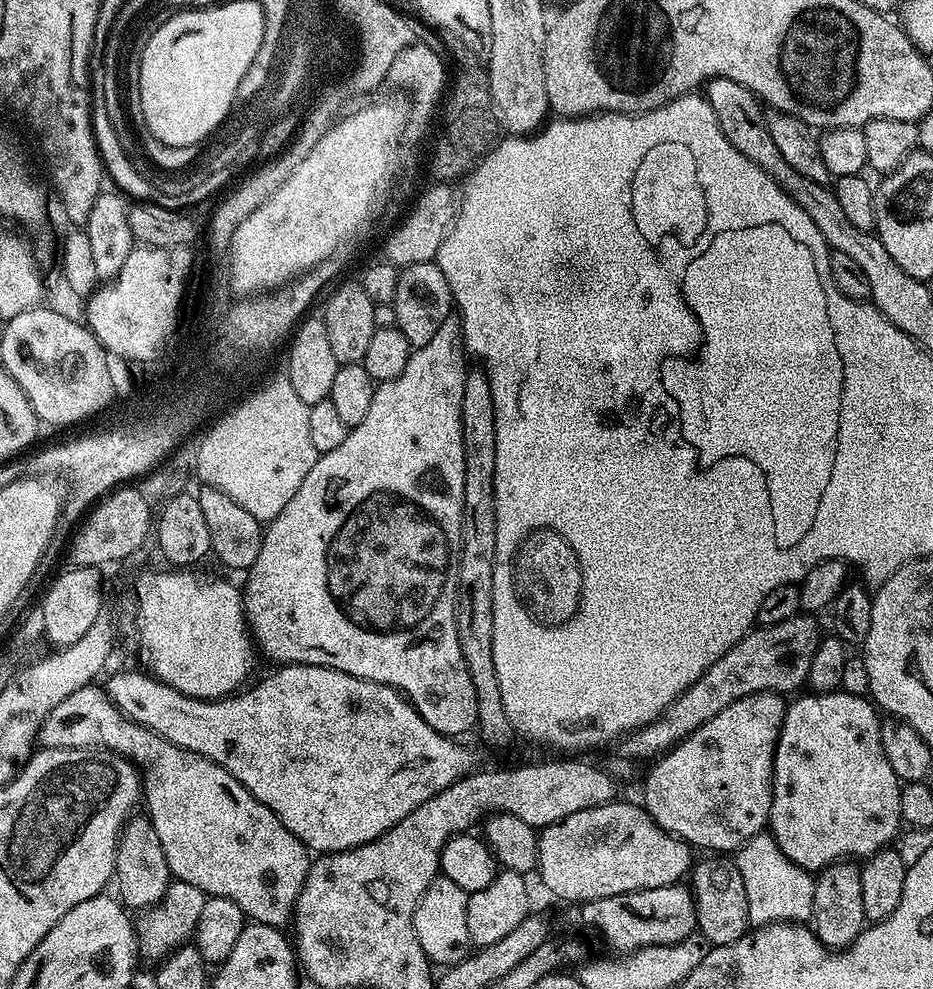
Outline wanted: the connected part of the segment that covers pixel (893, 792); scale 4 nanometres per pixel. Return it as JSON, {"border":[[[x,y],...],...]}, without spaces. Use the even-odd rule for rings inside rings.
{"border":[[[843,690],[807,695],[798,697],[793,704],[791,701],[784,709],[784,721],[772,759],[772,805],[767,827],[790,862],[816,874],[821,868],[856,858],[852,856],[873,856],[879,848],[889,847],[897,839],[902,828],[902,782],[894,770],[890,770],[890,762],[886,762],[880,745],[882,720],[876,717],[878,708],[871,699]]]}

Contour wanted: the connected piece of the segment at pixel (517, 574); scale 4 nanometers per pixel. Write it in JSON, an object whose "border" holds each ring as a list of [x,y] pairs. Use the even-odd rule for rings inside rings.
{"border":[[[568,540],[562,544],[512,544],[512,552],[508,552],[508,588],[512,588],[516,608],[520,608],[540,632],[567,627],[583,612],[583,561],[576,556]]]}

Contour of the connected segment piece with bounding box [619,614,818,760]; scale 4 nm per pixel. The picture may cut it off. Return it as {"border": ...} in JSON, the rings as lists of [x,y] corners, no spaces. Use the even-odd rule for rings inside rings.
{"border":[[[794,615],[786,622],[778,622],[771,626],[760,626],[748,633],[743,640],[740,640],[728,651],[714,666],[710,666],[682,695],[672,703],[667,710],[651,720],[646,726],[635,728],[632,732],[623,733],[619,741],[620,752],[628,760],[646,760],[659,757],[670,748],[675,748],[681,740],[685,740],[694,730],[698,730],[702,724],[705,724],[714,714],[726,710],[736,700],[741,700],[744,696],[749,696],[755,692],[778,692],[788,694],[795,684],[803,685],[808,678],[808,667],[814,658],[814,650],[818,643],[816,636],[816,624],[811,615]]]}

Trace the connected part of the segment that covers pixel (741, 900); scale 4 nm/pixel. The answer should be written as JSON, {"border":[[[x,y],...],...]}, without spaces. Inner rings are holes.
{"border":[[[697,859],[690,872],[690,887],[692,889],[692,896],[696,900],[696,926],[699,935],[703,936],[705,941],[712,946],[738,942],[738,938],[742,938],[750,928],[748,923],[746,886],[742,886],[742,874],[738,874],[738,866],[731,859],[708,859],[712,860]]]}

